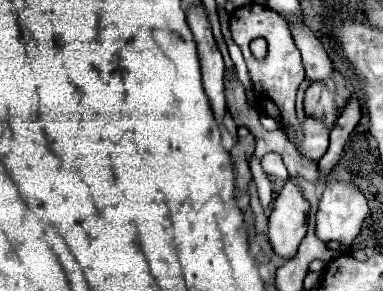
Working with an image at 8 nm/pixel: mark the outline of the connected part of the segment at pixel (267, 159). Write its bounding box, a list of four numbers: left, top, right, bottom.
[261,152,289,180]

